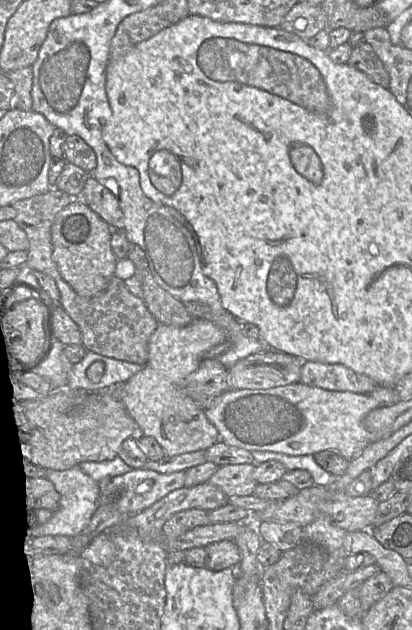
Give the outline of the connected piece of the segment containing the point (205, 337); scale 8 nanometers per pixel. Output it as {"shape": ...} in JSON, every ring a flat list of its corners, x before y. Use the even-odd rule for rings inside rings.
{"shape":[[196,318,184,327,159,324,149,339,146,363,139,372,122,384,121,401,130,412,140,432,155,438,165,450,165,456,206,450,219,440,218,430,207,419,204,410,182,390,182,383,199,367,208,350,226,340,225,332,204,318]]}

